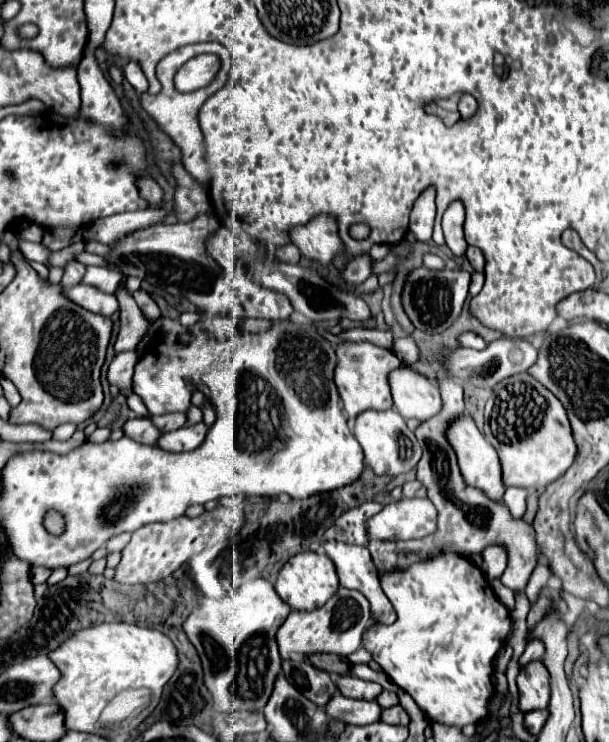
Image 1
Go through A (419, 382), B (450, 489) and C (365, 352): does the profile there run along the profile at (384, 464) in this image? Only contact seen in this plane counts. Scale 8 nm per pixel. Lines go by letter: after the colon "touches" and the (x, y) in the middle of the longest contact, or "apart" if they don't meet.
A: touches (400, 414)
B: touches (421, 450)
C: touches (371, 409)

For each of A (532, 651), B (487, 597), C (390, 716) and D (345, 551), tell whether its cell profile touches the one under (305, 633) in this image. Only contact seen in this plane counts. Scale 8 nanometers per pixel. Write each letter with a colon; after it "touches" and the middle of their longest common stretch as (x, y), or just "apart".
A: apart
B: touches (362, 634)
C: apart
D: touches (364, 596)

